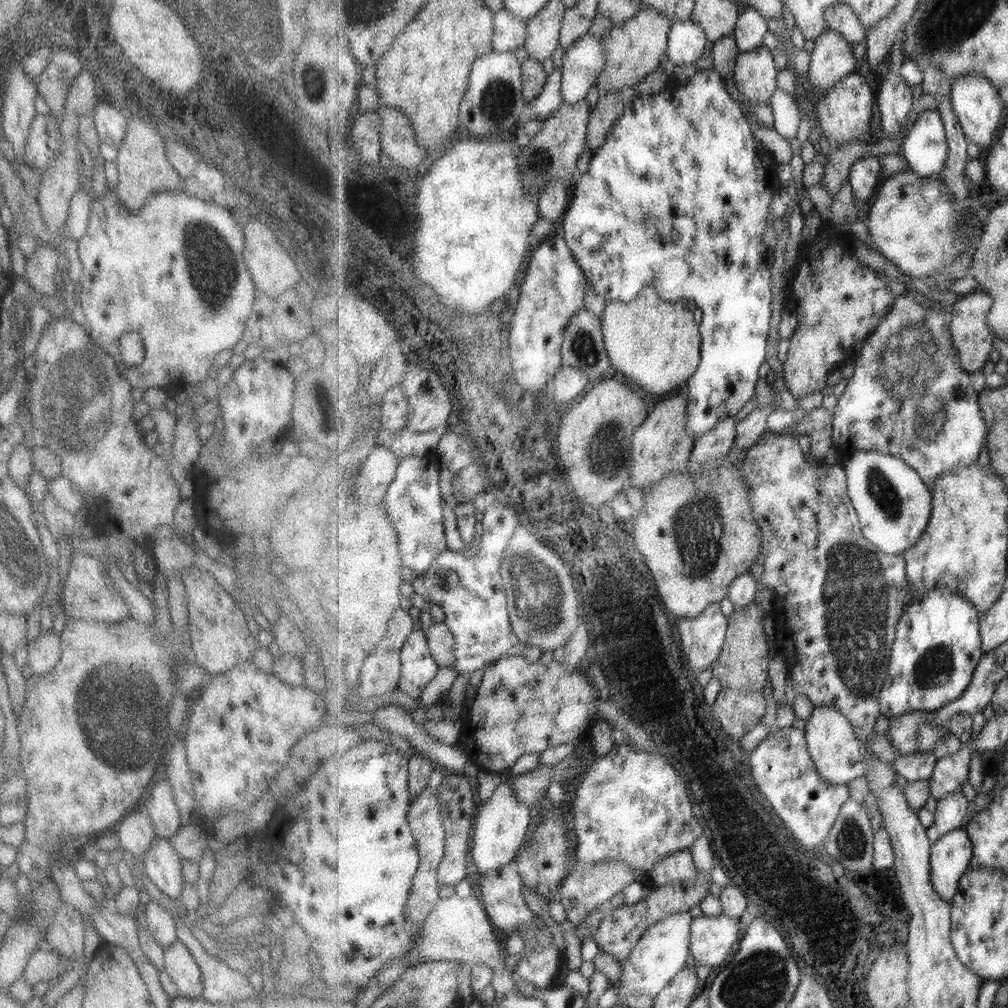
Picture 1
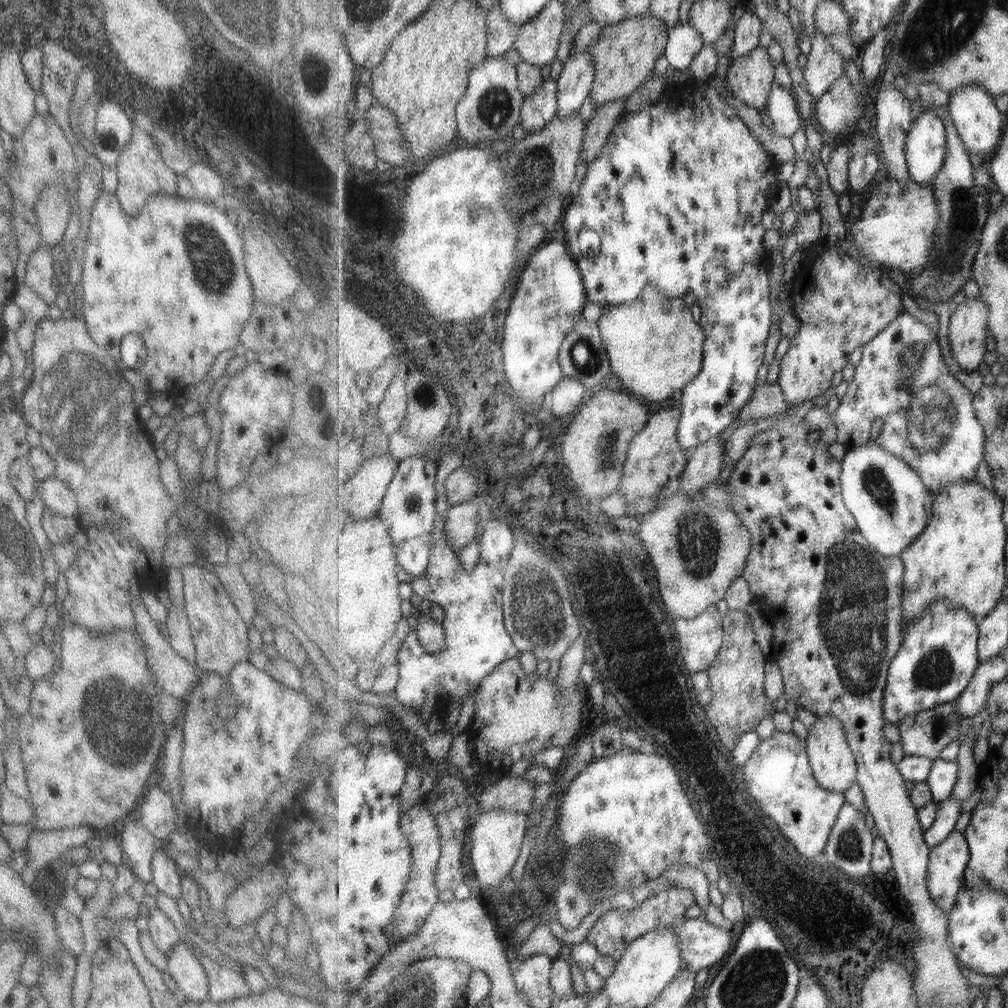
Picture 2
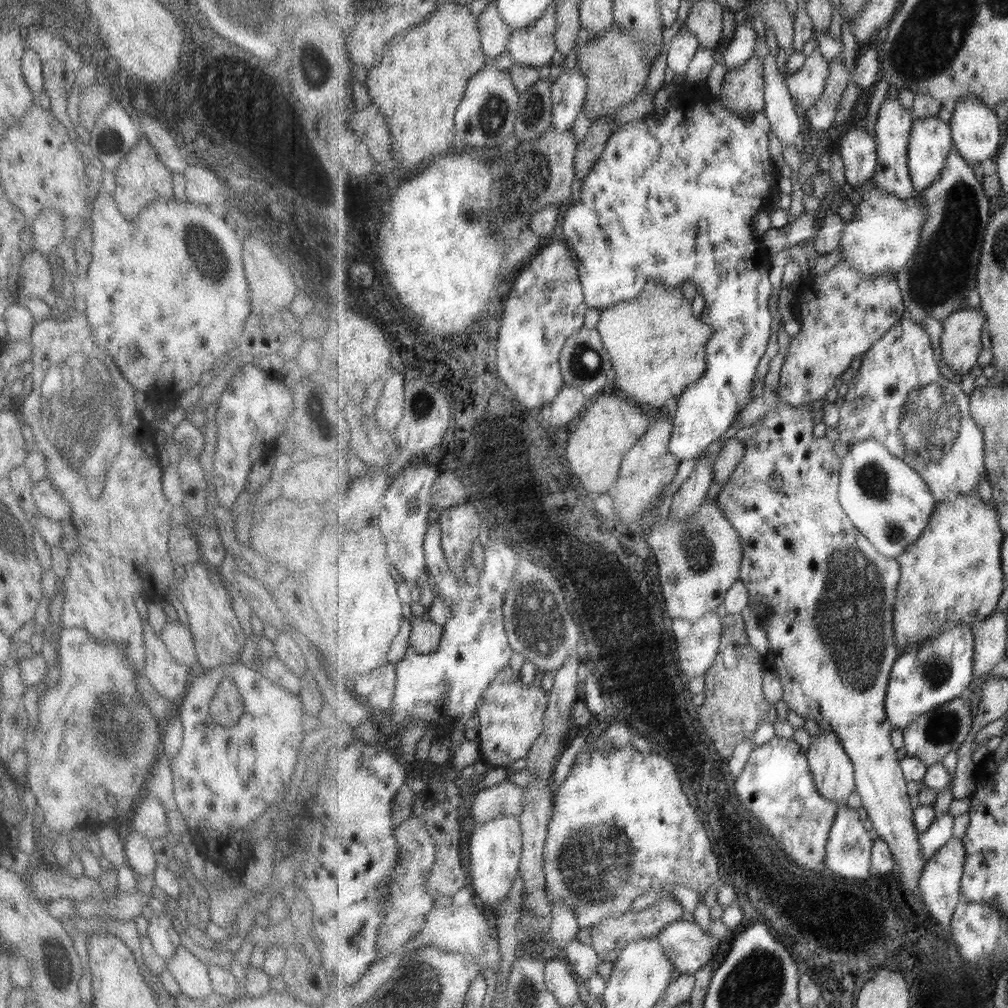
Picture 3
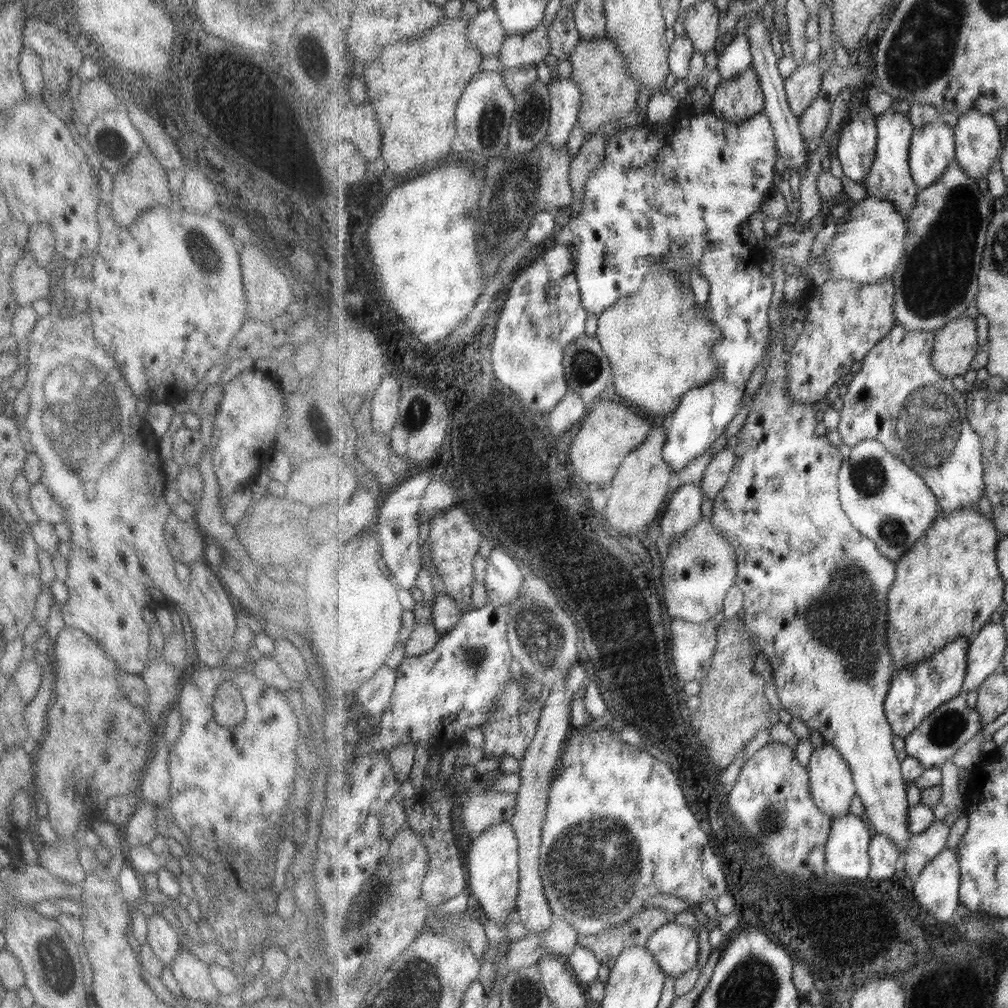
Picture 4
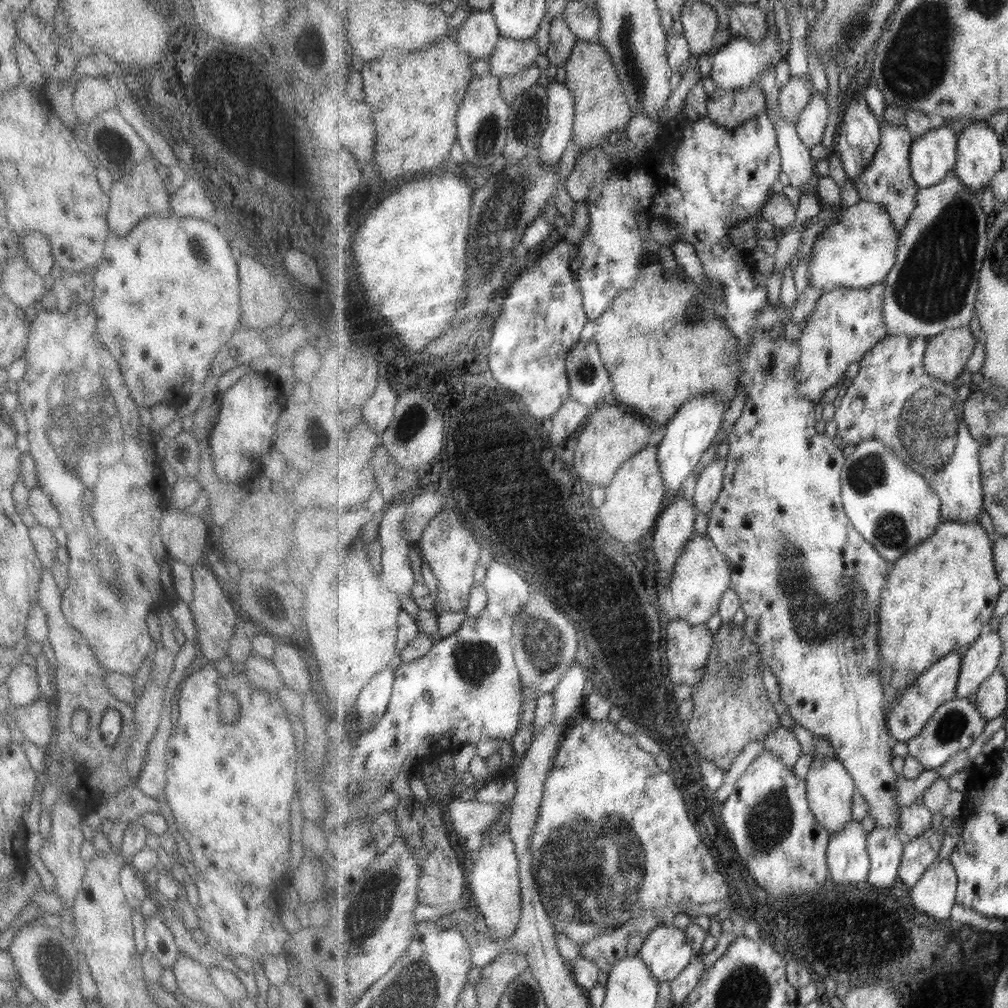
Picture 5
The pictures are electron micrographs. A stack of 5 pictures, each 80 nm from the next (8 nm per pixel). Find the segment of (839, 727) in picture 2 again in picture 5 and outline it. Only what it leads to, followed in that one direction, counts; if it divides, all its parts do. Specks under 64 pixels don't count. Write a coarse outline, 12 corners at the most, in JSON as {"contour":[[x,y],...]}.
{"contour":[[836,756],[806,776],[810,808],[831,835],[854,821],[856,782]]}

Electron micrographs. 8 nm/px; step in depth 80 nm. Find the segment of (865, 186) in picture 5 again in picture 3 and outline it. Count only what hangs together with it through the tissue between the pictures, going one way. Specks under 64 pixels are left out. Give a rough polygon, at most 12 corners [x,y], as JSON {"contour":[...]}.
{"contour":[[898,99],[881,100],[872,180],[901,200],[917,191],[908,165],[914,121]]}

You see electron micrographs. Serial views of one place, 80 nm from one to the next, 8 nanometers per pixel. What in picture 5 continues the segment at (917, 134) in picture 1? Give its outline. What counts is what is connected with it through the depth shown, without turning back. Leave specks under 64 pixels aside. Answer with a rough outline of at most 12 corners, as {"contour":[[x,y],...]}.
{"contour":[[930,130],[911,146],[921,189],[942,184],[957,163],[957,132]]}

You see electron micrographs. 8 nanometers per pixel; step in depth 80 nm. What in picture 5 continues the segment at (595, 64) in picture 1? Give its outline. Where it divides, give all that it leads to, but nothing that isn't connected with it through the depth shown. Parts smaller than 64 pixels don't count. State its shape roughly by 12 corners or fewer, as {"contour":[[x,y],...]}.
{"contour":[[548,87],[543,164],[559,163],[574,133],[575,95]]}

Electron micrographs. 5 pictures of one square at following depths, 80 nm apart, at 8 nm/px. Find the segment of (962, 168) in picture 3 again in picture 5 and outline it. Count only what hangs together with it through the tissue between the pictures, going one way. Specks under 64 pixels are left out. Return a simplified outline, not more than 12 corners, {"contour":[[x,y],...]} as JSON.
{"contour":[[955,172],[920,189],[884,283],[888,336],[976,312],[980,196]]}

